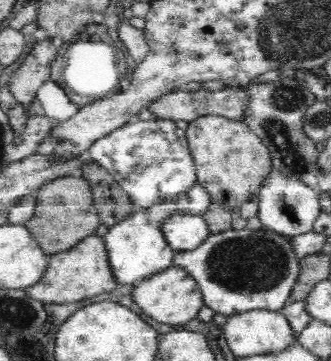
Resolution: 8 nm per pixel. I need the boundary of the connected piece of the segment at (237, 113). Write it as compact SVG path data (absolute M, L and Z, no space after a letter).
M224 87L221 90L208 91L198 89L197 91L188 91L185 88L176 89L158 97L156 101L148 105L147 108L153 112L158 119L168 119L170 121L192 122L200 117L208 115L218 115L229 119L240 120L245 116L245 110L248 109L249 94L243 87Z

